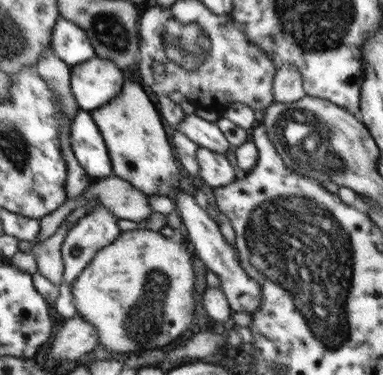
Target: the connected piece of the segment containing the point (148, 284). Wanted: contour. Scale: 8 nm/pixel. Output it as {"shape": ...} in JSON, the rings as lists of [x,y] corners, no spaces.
{"shape":[[[121,231],[114,243],[102,248],[70,285],[76,313],[95,326],[99,344],[112,352],[164,348],[190,328],[194,318],[194,269],[186,241],[169,239],[161,231]]]}

